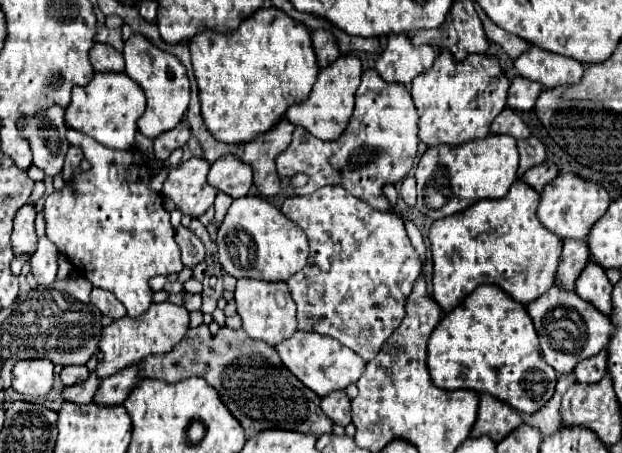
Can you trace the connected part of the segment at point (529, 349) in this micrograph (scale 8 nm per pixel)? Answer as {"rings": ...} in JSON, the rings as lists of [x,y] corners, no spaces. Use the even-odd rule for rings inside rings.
{"rings":[[[479,285],[457,309],[447,313],[433,331],[427,351],[431,381],[435,387],[445,391],[469,389],[475,393],[489,393],[499,401],[513,405],[513,409],[519,413],[535,413],[555,393],[557,371],[553,371],[553,367],[541,357],[541,347],[531,317],[527,315],[525,307],[513,301],[503,289],[497,289],[497,285]]]}

